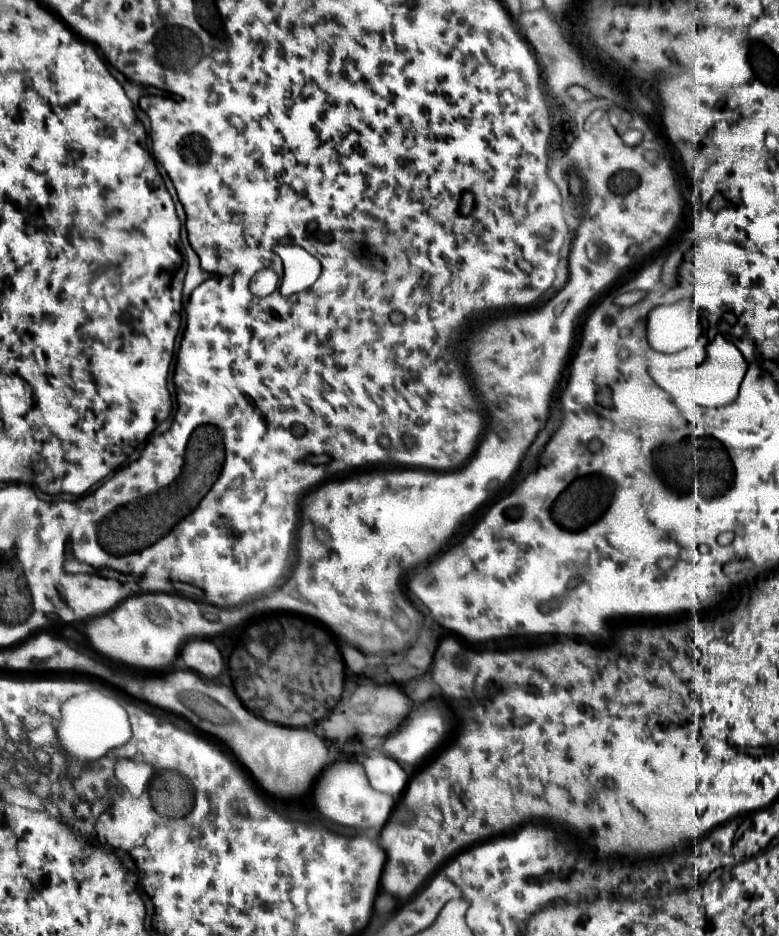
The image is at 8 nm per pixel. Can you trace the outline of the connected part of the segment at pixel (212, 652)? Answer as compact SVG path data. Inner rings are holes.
M190 640L182 650L184 664L202 674L204 678L216 678L224 666L220 650L210 640Z

